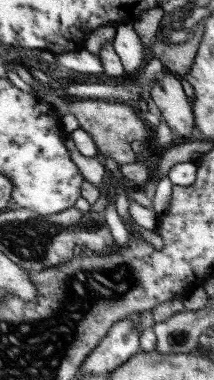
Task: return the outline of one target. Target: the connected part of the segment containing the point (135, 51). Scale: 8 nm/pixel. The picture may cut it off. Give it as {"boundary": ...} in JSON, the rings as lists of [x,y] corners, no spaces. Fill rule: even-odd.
{"boundary":[[[130,23],[124,25],[116,25],[116,35],[112,41],[112,49],[116,51],[124,71],[130,75],[136,69],[140,69],[140,65],[144,61],[148,61],[148,53],[146,47],[142,43],[142,37],[134,31],[134,27]]]}

